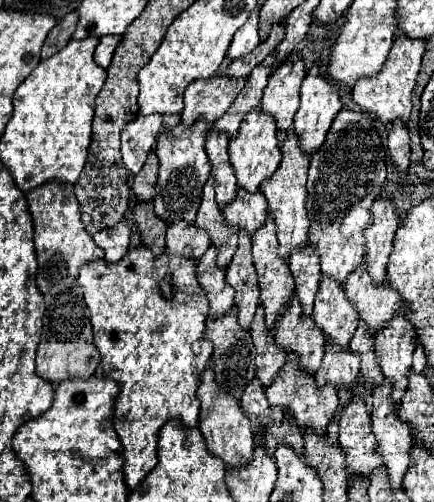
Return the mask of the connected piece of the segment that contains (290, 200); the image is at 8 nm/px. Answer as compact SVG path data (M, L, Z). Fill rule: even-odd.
M289 131L287 137L281 143L281 151L283 151L283 159L281 165L277 167L277 171L265 181L261 183L261 191L267 197L269 203L269 213L275 219L277 225L277 237L279 237L279 255L281 257L289 257L291 251L295 249L303 249L307 245L307 231L309 231L309 217L307 217L307 209L305 209L305 201L307 201L307 169L309 169L309 155L303 153L301 145L299 145L299 137L297 133Z

